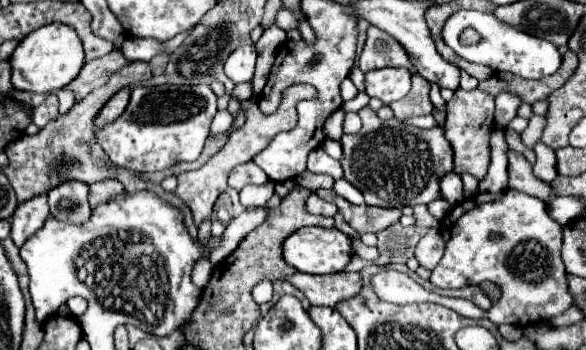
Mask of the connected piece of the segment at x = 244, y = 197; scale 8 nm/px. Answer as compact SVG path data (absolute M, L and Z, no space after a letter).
M263 183L263 185L251 185L251 187L243 187L239 191L239 201L243 207L249 207L249 205L259 205L263 207L271 195L273 195L273 187L275 183Z

